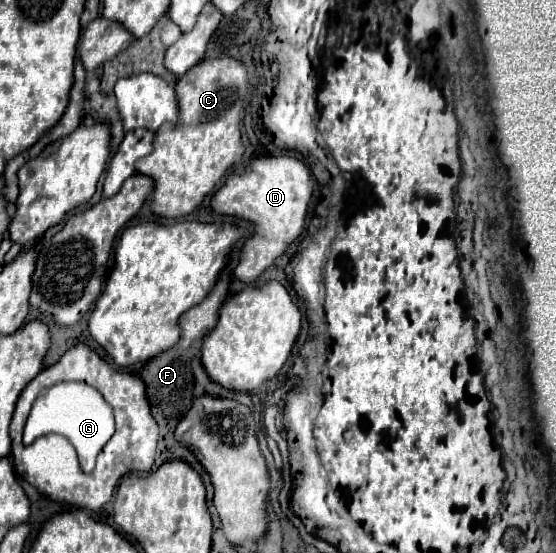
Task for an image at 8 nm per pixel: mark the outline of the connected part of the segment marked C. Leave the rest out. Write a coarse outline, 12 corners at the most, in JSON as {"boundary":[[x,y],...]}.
{"boundary":[[204,59],[136,171],[152,211],[190,215],[242,161],[248,71]]}

